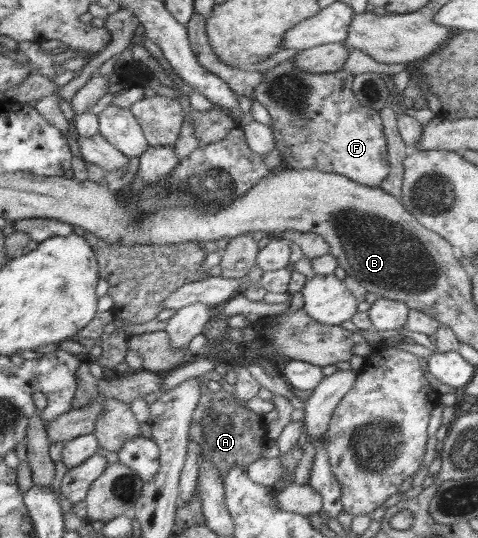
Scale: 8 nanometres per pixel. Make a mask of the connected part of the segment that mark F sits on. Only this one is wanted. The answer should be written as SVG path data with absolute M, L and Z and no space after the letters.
M293 59L285 60L263 73L261 83L253 90L258 100L271 116L276 149L287 169L315 169L326 173L345 175L362 185L379 187L389 175L389 160L381 115L378 110L364 107L352 91L354 75L347 71L309 73L295 65Z

